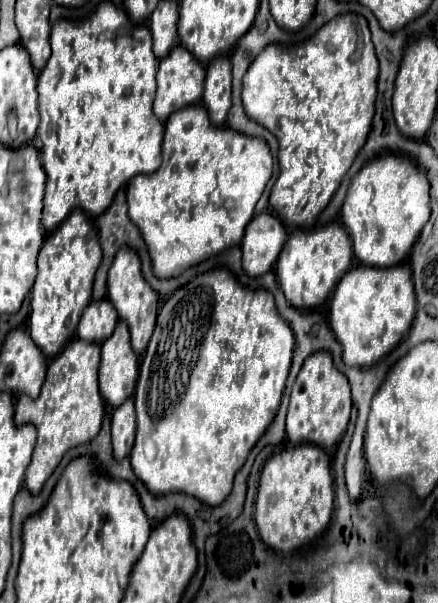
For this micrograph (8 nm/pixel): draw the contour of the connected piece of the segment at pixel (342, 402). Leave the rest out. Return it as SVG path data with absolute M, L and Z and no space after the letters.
M315 352L313 356L309 356L309 360L305 360L291 390L291 402L287 412L289 444L317 444L321 448L335 446L347 430L351 406L353 402L347 376L333 366L333 358L329 356L329 352Z

